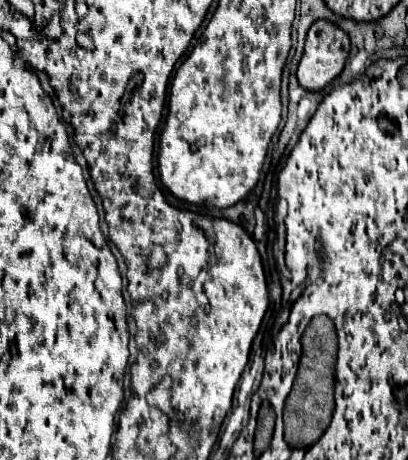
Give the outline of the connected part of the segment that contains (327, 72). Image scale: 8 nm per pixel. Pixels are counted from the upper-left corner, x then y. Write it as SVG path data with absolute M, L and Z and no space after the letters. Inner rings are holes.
M315 21L315 25L311 25L311 29L307 33L305 51L303 51L299 69L297 69L299 85L307 91L323 91L341 73L347 55L349 55L347 33L329 21Z

